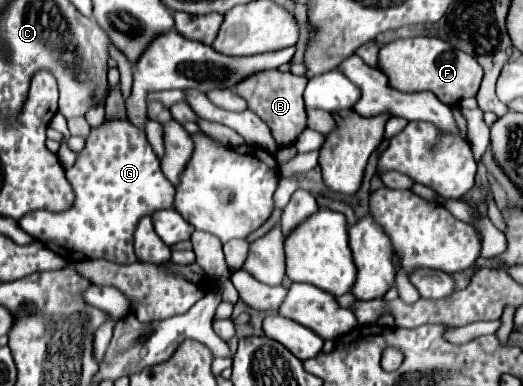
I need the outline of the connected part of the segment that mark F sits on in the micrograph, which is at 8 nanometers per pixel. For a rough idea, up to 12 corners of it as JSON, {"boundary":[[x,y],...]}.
{"boundary":[[439,38],[379,50],[401,92],[431,90],[453,106],[475,96],[483,68]]}

